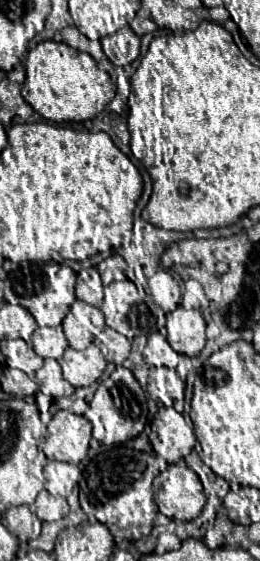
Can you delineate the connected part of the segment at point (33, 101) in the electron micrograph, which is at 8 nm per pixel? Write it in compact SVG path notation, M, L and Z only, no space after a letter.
M39 42L25 62L25 84L21 94L25 102L51 122L83 122L93 120L115 97L115 84L107 72L99 70L97 62L87 54L73 50L65 42Z

